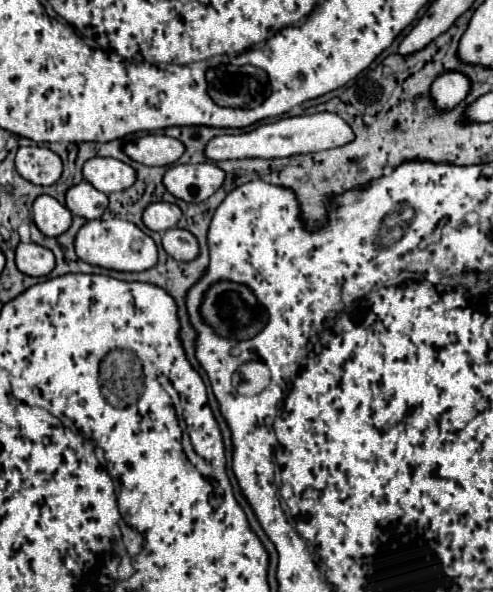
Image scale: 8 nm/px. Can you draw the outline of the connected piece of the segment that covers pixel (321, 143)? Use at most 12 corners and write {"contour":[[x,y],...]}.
{"contour":[[337,114],[281,118],[215,136],[213,162],[289,158],[355,140]]}

